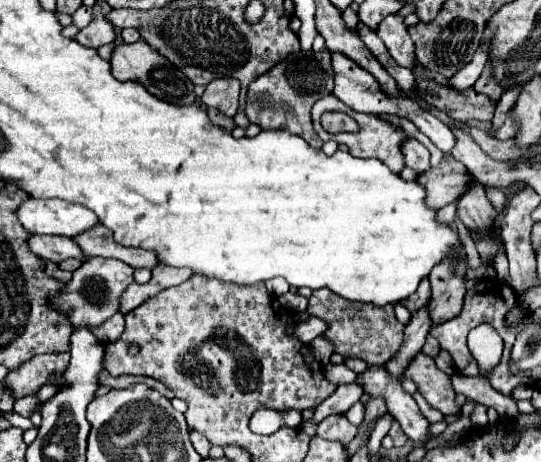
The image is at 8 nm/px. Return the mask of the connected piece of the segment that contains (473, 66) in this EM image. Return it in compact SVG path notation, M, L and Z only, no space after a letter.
M480 46L476 50L472 62L468 66L464 66L458 74L454 74L450 78L450 82L454 84L454 90L466 90L466 88L472 88L474 86L474 82L480 78L482 70L484 70L486 56L488 56L488 50L484 50L484 46Z

